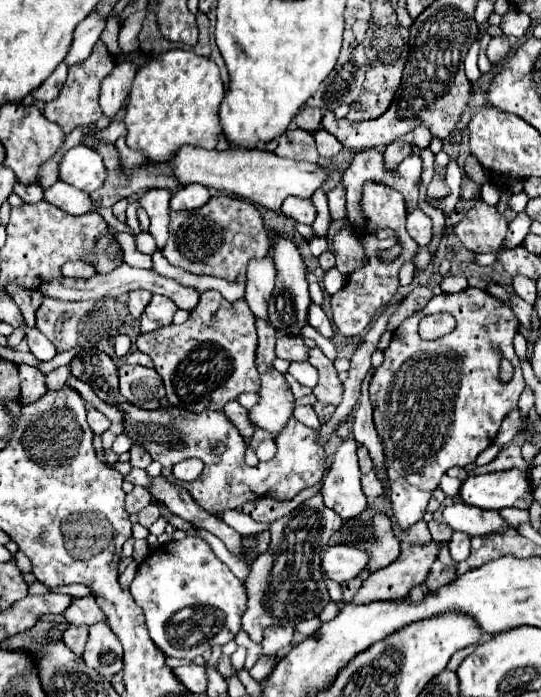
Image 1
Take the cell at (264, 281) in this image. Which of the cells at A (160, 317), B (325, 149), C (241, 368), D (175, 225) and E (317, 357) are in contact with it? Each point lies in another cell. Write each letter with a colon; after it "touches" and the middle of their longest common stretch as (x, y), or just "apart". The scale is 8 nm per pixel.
A: apart
B: apart
C: touches (249, 308)
D: touches (250, 260)
E: apart

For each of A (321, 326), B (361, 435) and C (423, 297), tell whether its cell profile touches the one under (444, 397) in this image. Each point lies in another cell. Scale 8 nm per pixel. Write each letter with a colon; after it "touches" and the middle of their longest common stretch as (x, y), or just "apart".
A: apart
B: touches (373, 420)
C: touches (414, 313)

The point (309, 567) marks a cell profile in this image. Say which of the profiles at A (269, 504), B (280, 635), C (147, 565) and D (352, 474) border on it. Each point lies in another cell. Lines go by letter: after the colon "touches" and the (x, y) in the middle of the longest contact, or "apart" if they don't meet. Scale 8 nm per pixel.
A: touches (294, 508)
B: touches (274, 625)
C: touches (245, 606)
D: touches (330, 508)

